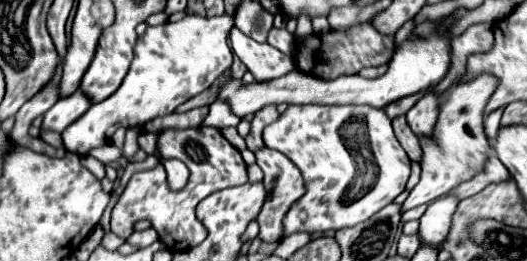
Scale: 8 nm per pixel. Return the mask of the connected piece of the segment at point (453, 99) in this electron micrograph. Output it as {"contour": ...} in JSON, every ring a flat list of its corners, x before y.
{"contour":[[481,75,479,79,473,79,469,83,459,81,457,85,447,89,445,95,439,97,443,103,439,109,439,121,435,125,435,137,419,139,419,143,423,147,421,181,413,187,409,197,403,201,401,213,409,211,413,207,419,207,423,203,435,201,437,197,441,197,441,195,449,193,451,189,455,189,457,185,469,181,483,169,485,159,493,153,493,147,483,133,483,109,485,109,485,101,489,101,495,87,497,87,497,79]]}

